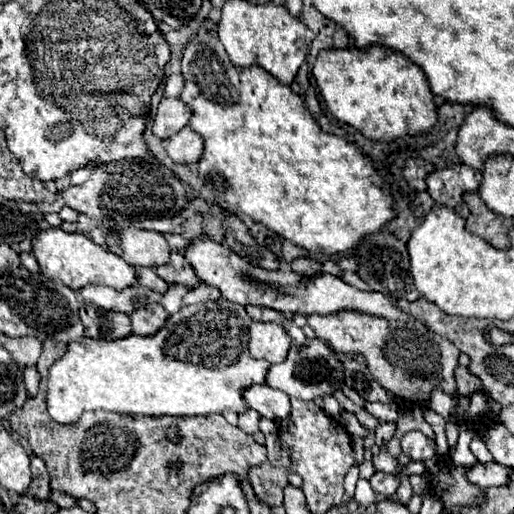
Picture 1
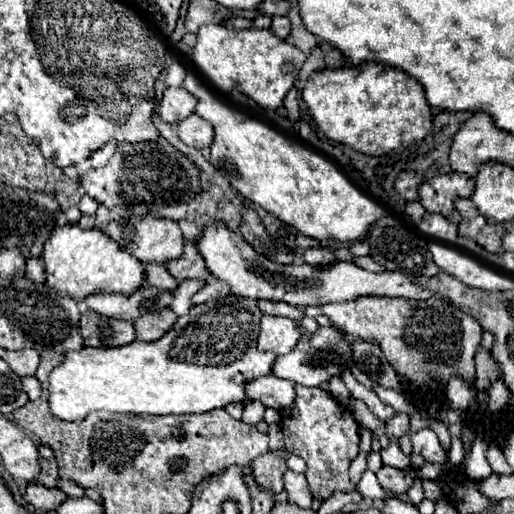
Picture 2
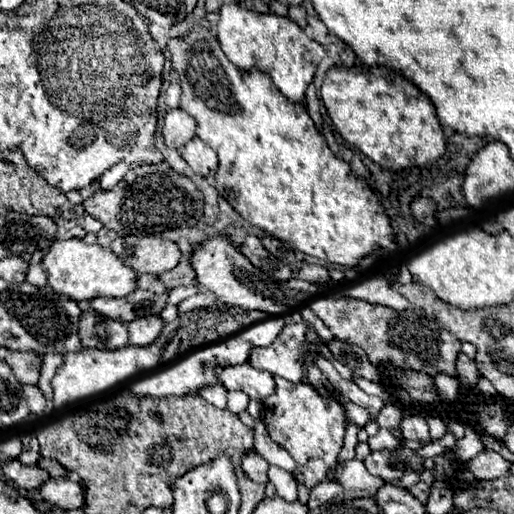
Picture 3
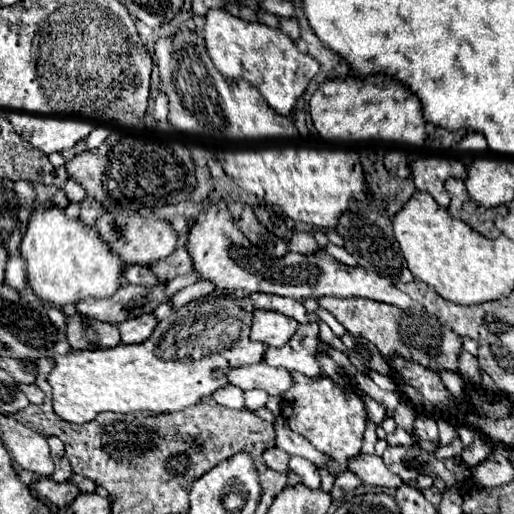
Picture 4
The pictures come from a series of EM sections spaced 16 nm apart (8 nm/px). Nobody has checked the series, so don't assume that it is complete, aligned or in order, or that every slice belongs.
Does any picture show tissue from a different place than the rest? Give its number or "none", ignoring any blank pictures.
none

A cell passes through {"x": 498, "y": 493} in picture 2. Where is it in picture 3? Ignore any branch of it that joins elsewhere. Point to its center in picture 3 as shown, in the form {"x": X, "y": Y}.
{"x": 490, "y": 466}

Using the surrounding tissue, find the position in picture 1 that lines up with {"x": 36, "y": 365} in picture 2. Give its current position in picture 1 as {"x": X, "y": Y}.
{"x": 37, "y": 355}

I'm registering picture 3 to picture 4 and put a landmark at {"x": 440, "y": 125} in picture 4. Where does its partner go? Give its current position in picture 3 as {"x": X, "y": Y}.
{"x": 457, "y": 130}

